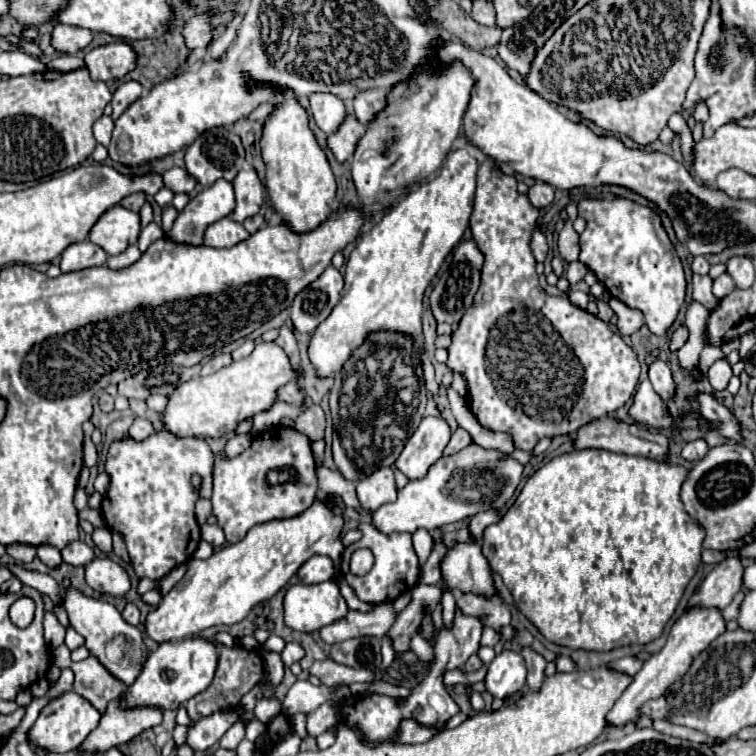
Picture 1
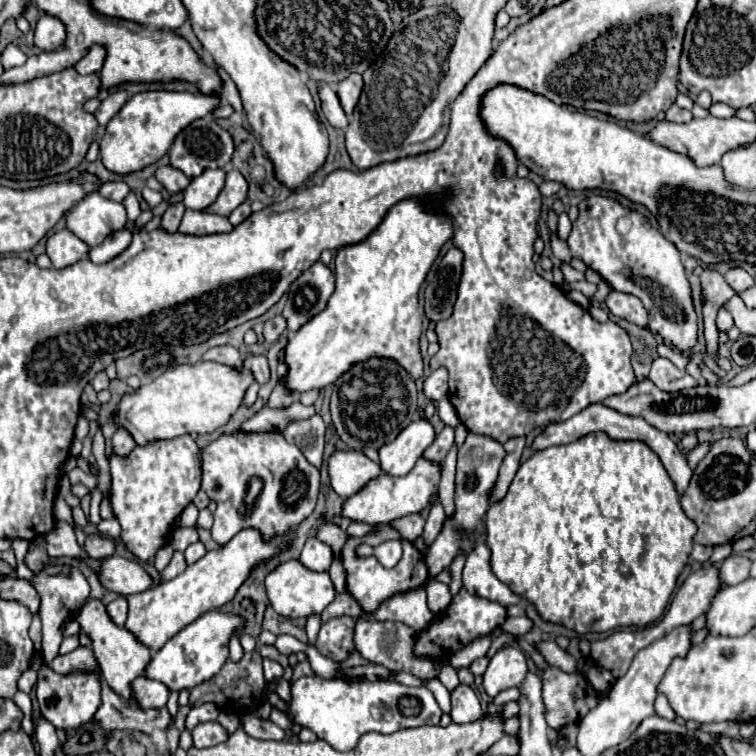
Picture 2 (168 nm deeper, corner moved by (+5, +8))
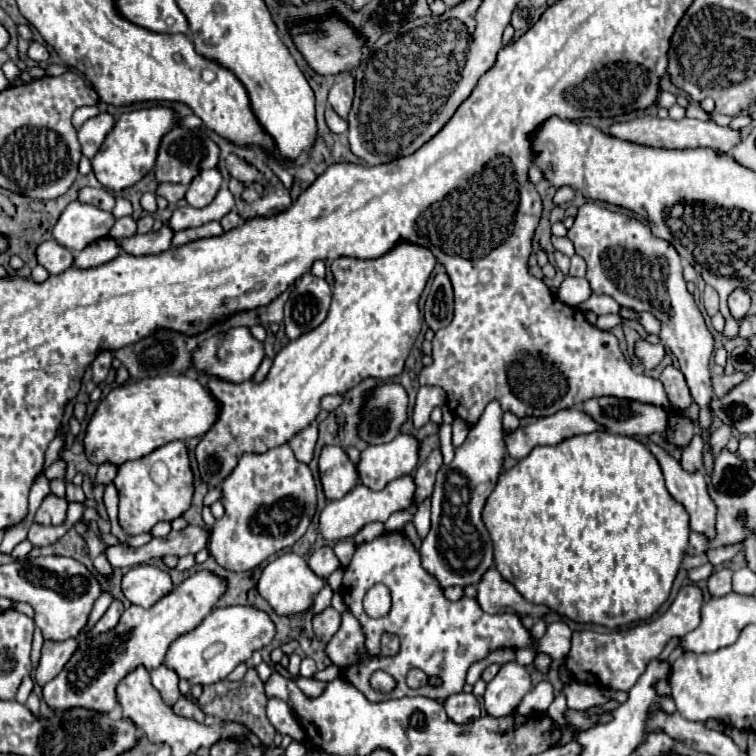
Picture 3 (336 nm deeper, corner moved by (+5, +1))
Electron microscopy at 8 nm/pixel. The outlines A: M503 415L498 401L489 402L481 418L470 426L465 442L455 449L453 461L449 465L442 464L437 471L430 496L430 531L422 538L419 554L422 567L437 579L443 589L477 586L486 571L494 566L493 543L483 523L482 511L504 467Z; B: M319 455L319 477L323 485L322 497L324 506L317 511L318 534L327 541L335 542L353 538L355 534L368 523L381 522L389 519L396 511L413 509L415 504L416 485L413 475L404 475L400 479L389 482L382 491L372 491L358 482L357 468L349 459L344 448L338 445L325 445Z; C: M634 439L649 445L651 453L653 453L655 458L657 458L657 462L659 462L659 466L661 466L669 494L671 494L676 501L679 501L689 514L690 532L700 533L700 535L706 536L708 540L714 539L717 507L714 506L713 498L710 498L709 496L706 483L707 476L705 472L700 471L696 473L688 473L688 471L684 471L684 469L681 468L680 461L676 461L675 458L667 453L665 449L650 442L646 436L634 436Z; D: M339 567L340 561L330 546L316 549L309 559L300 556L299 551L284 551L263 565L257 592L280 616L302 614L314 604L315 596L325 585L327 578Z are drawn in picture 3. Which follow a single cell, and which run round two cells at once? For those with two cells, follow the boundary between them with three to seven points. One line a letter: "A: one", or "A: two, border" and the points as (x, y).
A: one
B: two, border (359, 483), (355, 484), (340, 498), (325, 501)
C: one
D: two, border (307, 559), (308, 566), (325, 580)

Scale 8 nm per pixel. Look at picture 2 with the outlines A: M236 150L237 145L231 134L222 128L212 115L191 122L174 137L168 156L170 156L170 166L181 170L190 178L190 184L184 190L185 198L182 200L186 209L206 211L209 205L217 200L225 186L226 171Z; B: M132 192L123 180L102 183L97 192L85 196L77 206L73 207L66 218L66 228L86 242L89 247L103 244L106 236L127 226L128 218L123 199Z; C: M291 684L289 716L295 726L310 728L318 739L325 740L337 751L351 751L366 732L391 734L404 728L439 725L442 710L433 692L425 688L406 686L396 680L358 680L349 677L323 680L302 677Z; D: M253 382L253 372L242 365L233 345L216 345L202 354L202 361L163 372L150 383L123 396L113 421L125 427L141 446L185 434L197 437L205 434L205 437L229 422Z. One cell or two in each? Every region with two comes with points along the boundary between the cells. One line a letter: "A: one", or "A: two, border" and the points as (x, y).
A: two, border (226, 169), (219, 167), (205, 169), (199, 175), (190, 179)
B: two, border (97, 191), (108, 199), (122, 202)
C: one
D: two, border (202, 361), (217, 361), (238, 368), (242, 367)

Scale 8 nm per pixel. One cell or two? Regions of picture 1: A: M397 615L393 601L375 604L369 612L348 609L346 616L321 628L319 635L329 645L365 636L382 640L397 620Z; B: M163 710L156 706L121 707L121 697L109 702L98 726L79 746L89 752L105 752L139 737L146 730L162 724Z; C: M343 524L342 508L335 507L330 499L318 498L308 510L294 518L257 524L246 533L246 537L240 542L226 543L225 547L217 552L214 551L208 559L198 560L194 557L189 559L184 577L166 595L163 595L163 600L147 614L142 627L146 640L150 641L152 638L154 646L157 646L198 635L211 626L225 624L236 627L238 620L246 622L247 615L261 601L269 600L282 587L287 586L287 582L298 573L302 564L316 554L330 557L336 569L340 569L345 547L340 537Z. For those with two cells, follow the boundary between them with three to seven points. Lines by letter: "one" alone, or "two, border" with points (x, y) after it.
A: one
B: one
C: one

